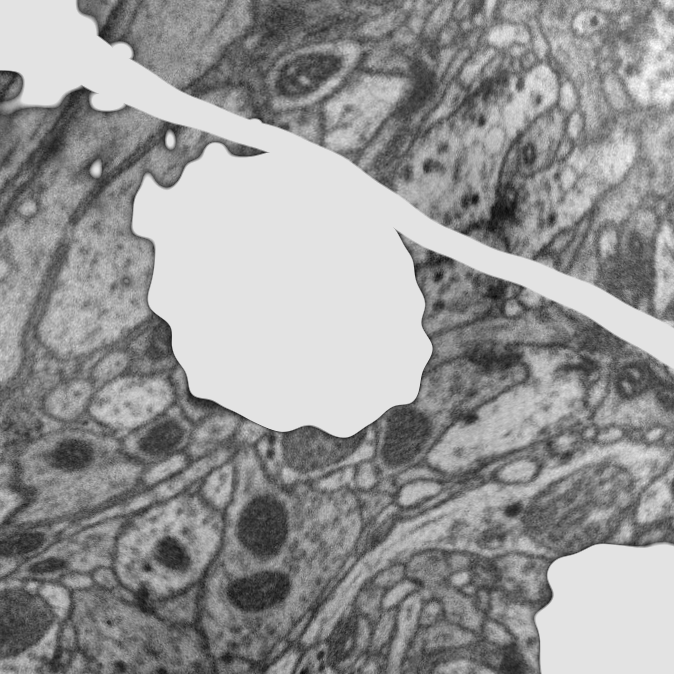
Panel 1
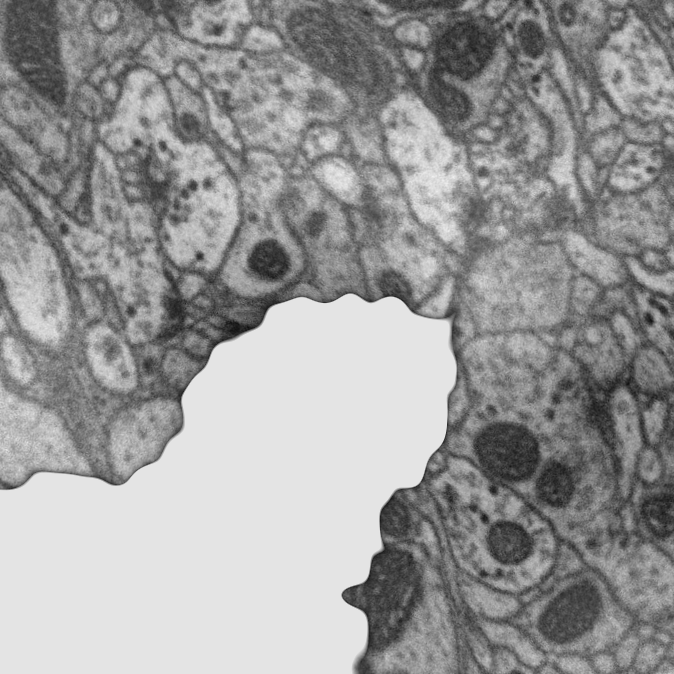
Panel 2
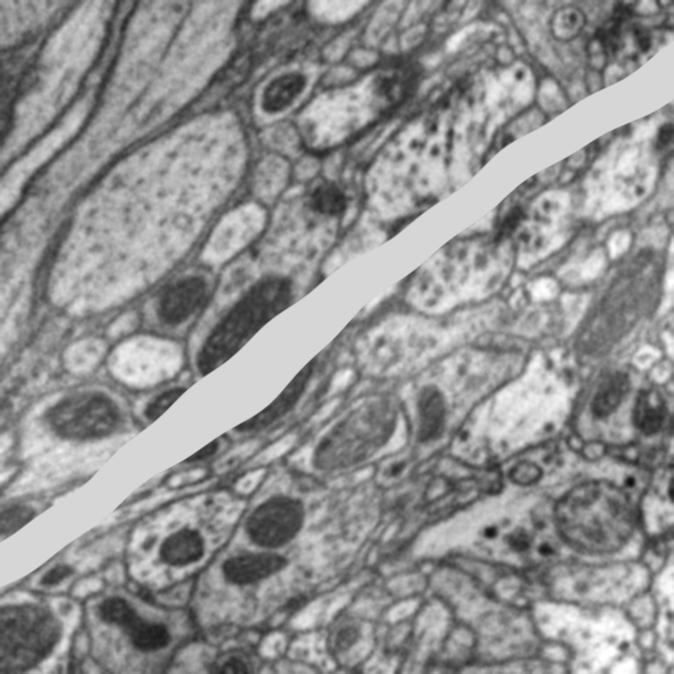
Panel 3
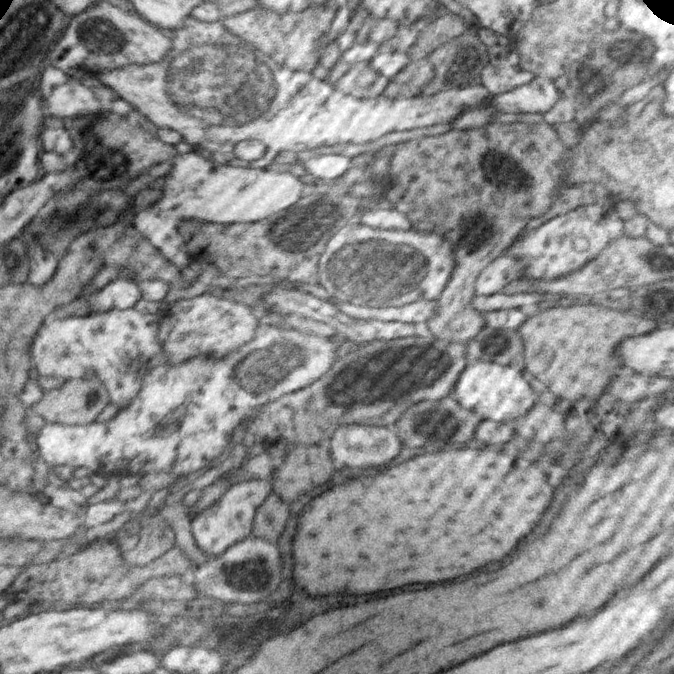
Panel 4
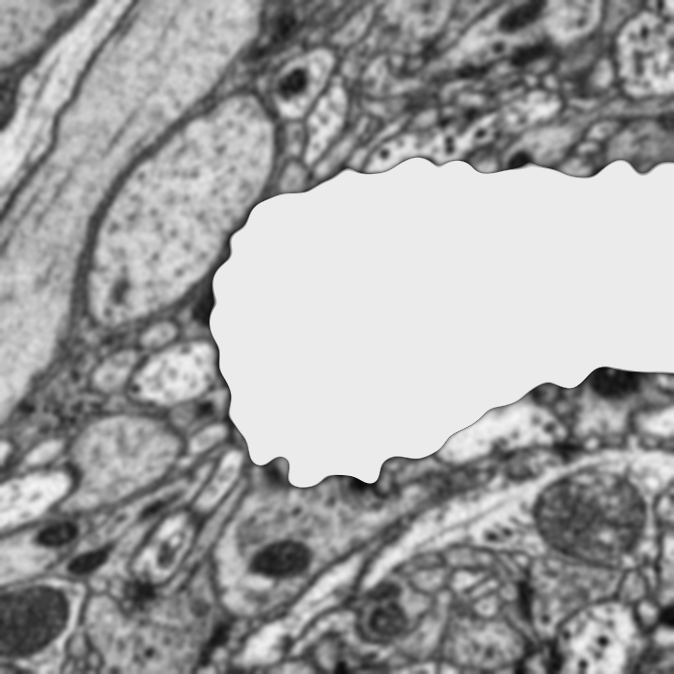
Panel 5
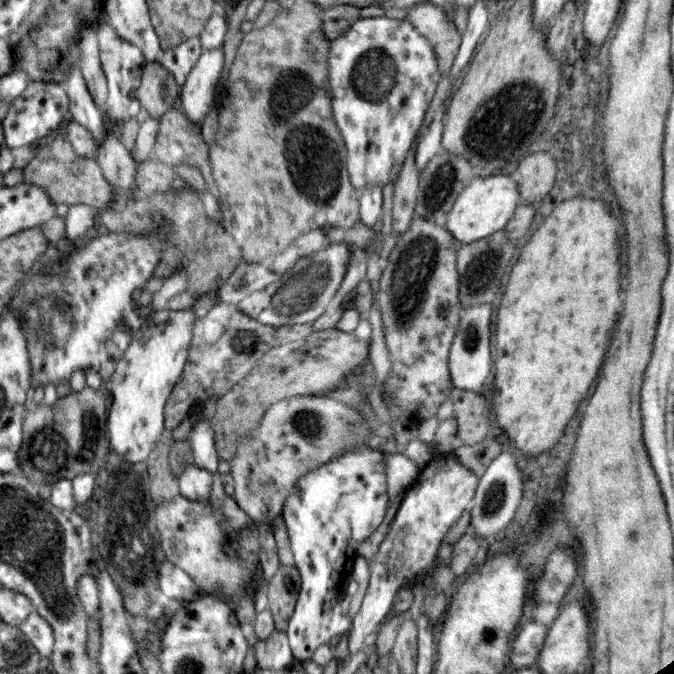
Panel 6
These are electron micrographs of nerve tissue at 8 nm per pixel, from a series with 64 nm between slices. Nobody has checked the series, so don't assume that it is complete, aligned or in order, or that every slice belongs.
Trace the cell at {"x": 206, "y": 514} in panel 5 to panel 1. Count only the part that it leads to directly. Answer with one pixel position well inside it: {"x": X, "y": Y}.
{"x": 219, "y": 488}

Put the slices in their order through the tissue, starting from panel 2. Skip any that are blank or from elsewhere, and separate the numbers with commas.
2, 6, 3, 1, 4, 5

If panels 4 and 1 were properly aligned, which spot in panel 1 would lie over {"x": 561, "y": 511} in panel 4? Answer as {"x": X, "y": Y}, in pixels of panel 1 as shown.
{"x": 36, "y": 318}

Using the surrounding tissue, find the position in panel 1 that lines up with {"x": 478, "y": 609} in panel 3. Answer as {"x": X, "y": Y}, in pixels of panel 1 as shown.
{"x": 447, "y": 590}

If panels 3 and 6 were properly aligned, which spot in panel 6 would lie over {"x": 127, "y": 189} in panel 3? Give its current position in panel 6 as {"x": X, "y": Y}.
{"x": 577, "y": 345}

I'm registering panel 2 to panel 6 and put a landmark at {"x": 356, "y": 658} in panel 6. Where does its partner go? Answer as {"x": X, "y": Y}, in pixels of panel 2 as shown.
{"x": 82, "y": 120}

